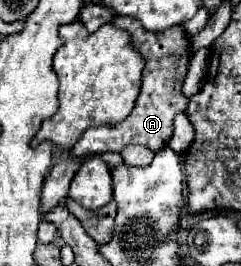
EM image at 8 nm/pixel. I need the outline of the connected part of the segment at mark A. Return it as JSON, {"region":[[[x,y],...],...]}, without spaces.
{"region":[[[117,16],[113,20],[115,28],[123,28],[131,34],[133,48],[143,56],[145,68],[143,68],[143,80],[141,80],[141,92],[137,96],[137,104],[133,112],[117,124],[97,126],[83,132],[79,142],[73,146],[71,156],[87,156],[87,154],[101,154],[101,152],[121,152],[129,144],[141,144],[145,148],[151,148],[153,152],[165,148],[173,136],[173,120],[179,112],[187,110],[189,98],[183,96],[183,80],[187,74],[191,48],[189,38],[183,30],[183,26],[167,28],[165,32],[147,32],[143,26],[133,18]]]}

